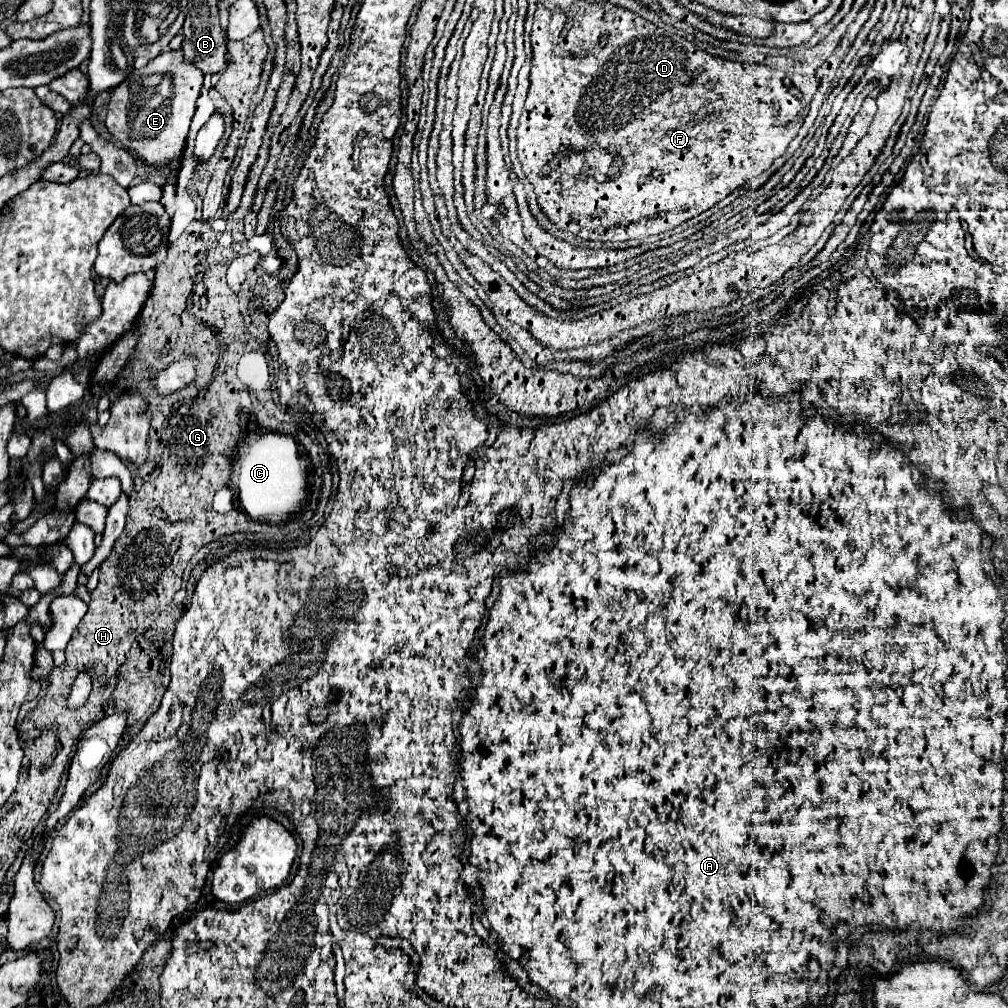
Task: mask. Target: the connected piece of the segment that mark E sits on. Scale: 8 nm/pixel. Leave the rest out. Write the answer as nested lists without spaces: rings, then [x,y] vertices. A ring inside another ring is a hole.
[[[182,49],[164,51],[146,67],[132,71],[130,77],[112,91],[106,127],[114,139],[124,143],[136,159],[148,163],[152,171],[164,169],[170,161],[180,157],[186,147],[200,89],[202,71],[192,67],[192,63],[184,63]]]

